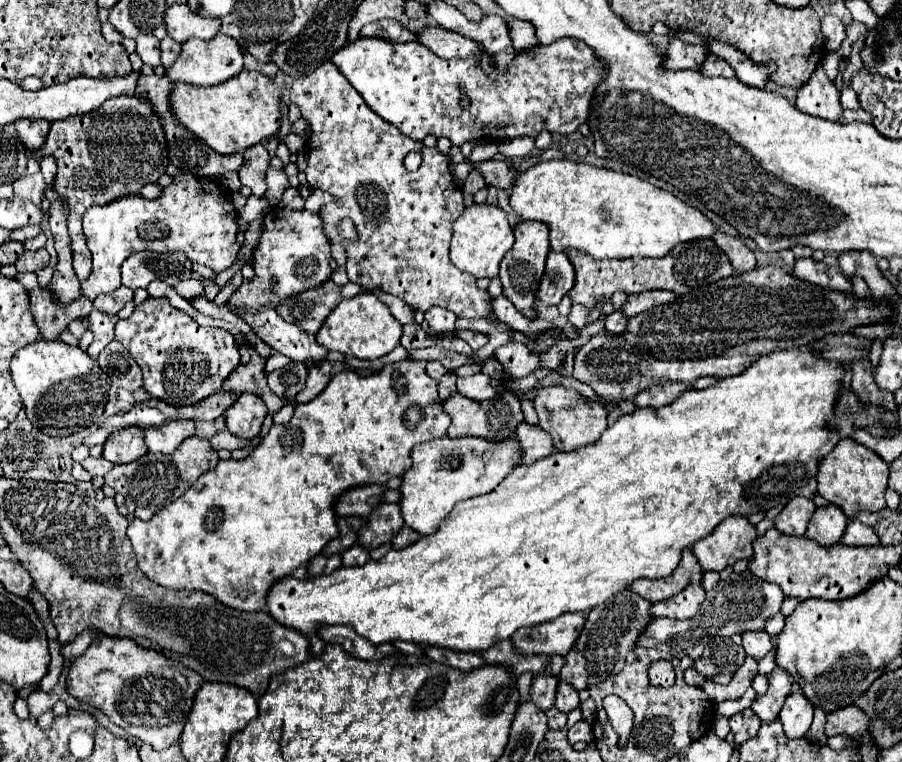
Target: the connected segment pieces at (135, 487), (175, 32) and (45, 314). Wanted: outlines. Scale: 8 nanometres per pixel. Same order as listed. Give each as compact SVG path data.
M192 436L186 438L172 454L152 454L130 462L130 464L116 464L104 478L106 486L112 486L116 492L126 496L126 506L132 516L140 520L152 518L162 506L174 502L180 494L184 494L204 472L212 470L218 464L218 454L208 446L206 440Z
M174 4L164 14L164 24L168 34L176 42L186 42L190 38L200 40L212 40L220 32L220 20L218 18L204 18L200 14L194 14L188 4Z
M34 288L30 292L30 310L34 314L34 320L40 328L40 334L44 340L56 340L66 326L80 316L88 316L92 312L94 304L88 298L78 298L70 306L62 308L52 302L52 294L48 294L46 288Z

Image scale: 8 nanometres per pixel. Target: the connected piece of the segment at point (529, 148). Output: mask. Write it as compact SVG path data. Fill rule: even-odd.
M528 136L512 138L512 140L506 140L506 142L500 142L498 150L508 158L522 158L522 156L528 156L534 150L534 140L528 138Z

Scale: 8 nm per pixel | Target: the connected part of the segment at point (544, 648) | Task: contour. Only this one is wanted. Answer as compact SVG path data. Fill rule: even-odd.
M562 614L552 622L542 622L540 626L520 628L512 634L512 646L520 656L566 656L574 646L580 630L584 626L586 614Z

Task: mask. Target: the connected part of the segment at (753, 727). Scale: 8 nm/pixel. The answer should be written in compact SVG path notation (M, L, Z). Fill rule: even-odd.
M746 708L730 716L730 730L736 736L736 746L740 746L756 736L756 732L760 730L760 718L754 714L752 708Z

